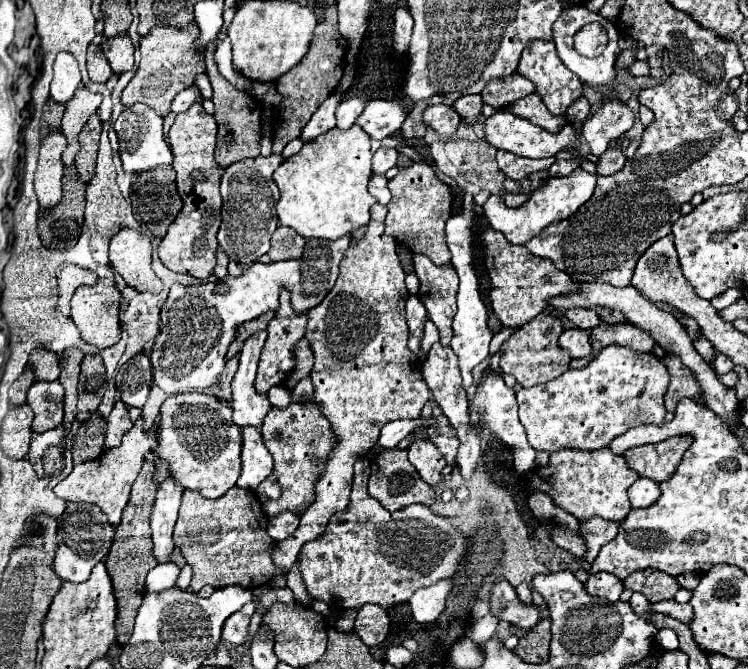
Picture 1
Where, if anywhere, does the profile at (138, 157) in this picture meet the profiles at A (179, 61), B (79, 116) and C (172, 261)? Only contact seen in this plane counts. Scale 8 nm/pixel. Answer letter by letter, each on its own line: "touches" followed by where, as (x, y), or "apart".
A: touches (136, 102)
B: apart
C: touches (171, 152)

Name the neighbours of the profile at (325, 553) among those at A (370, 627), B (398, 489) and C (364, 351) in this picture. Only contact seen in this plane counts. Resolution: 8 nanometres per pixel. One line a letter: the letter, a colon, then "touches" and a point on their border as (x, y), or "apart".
A: touches (375, 604)
B: touches (381, 503)
C: touches (335, 511)

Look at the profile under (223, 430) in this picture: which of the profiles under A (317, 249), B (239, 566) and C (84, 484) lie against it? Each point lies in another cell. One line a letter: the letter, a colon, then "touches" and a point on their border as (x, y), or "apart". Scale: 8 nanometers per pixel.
A: touches (189, 392)
B: touches (209, 497)
C: touches (156, 442)

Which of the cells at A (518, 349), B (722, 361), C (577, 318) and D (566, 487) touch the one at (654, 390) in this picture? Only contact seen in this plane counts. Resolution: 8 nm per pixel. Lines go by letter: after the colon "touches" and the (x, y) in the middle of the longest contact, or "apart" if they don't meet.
A: touches (545, 381)
B: apart
C: apart
D: touches (579, 449)

